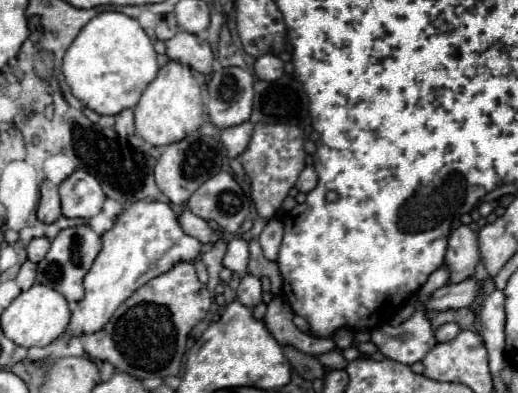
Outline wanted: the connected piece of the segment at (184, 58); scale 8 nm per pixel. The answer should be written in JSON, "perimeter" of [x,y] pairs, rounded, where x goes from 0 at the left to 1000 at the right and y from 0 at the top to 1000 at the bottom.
{"perimeter":[[[346,79],[338,94],[319,104],[319,115],[322,115],[326,150],[357,160],[384,186],[396,186],[396,191],[407,186],[411,135],[407,135],[407,120],[396,99],[384,99],[373,84]]]}

